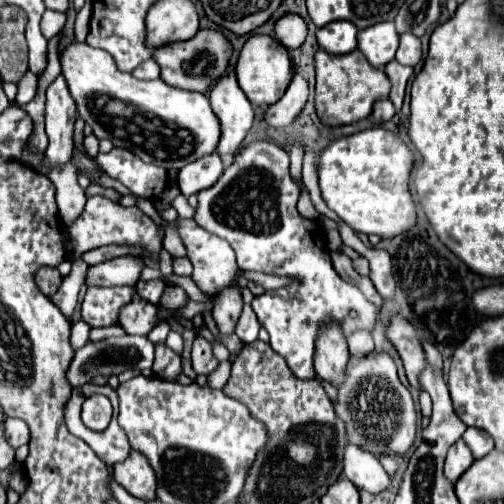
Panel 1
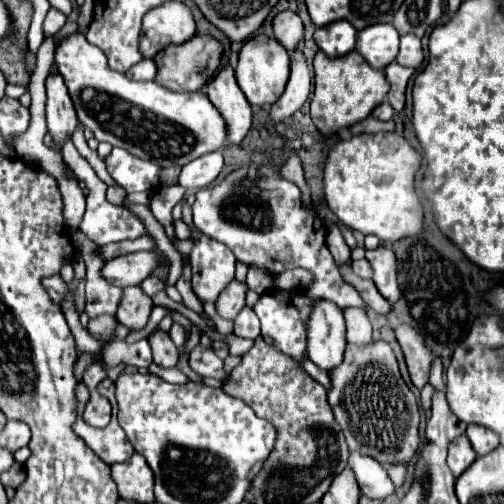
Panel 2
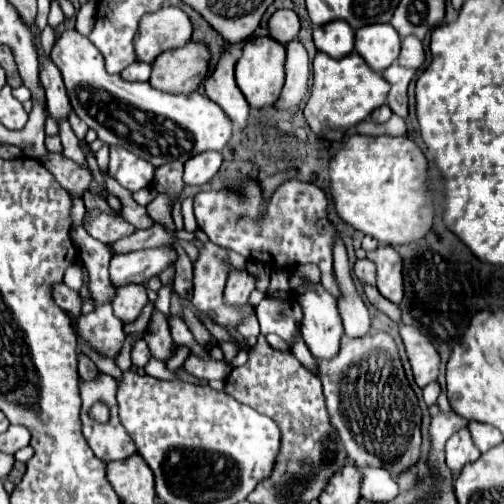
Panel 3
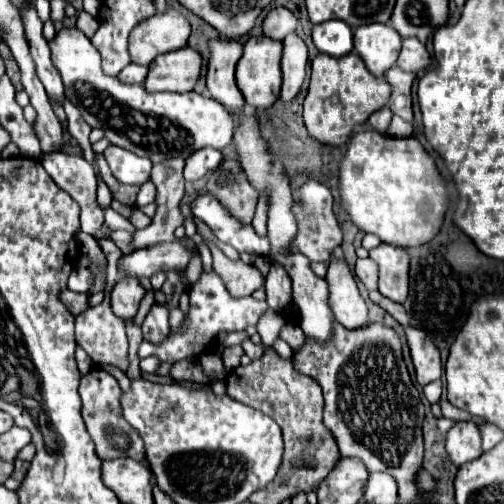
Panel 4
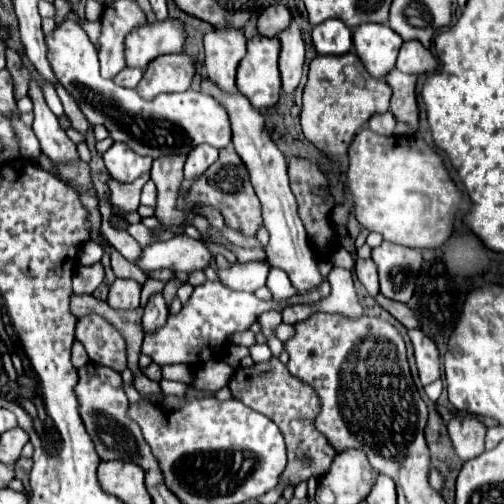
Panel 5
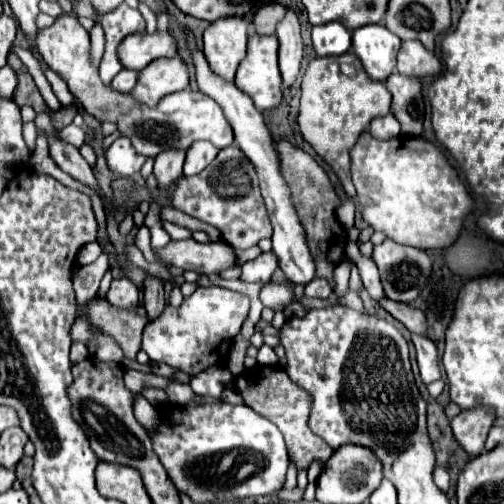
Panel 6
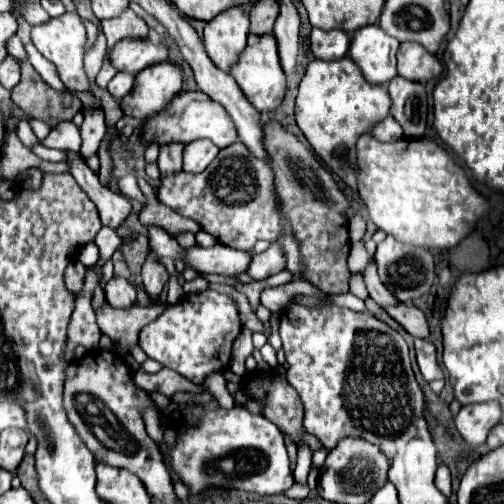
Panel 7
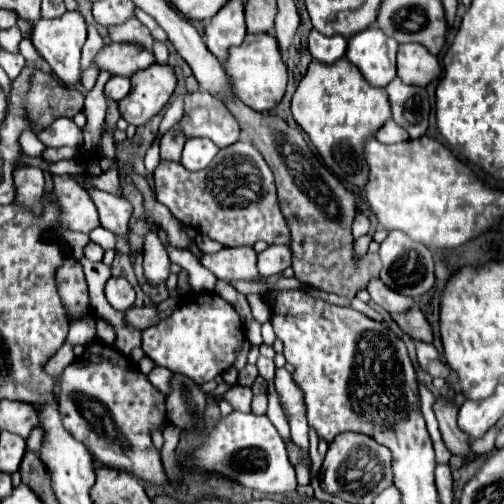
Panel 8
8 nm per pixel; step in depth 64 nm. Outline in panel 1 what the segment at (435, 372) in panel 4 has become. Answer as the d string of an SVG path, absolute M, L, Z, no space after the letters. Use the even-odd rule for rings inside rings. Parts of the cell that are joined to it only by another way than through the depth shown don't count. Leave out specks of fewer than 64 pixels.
M394 316L390 326L388 326L388 330L386 330L386 336L390 338L390 342L400 352L410 384L416 390L420 390L418 376L426 368L428 362L426 362L426 354L424 354L422 342L418 340L418 334L416 334L414 326L408 320L404 320L402 316Z

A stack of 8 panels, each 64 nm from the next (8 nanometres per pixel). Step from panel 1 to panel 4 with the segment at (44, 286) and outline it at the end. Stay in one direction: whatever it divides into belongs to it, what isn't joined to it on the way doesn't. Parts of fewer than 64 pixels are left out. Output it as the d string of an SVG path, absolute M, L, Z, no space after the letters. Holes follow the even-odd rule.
M64 290L62 294L60 294L60 300L68 306L68 310L74 314L74 316L78 316L78 314L82 314L84 310L88 310L90 306L88 306L88 294L78 294L78 292L72 292L72 290Z

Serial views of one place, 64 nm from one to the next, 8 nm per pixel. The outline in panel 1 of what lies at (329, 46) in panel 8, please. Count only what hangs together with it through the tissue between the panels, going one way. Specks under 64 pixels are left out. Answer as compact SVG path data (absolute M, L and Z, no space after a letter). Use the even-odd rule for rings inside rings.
M338 20L336 24L326 24L318 28L316 40L322 50L328 54L348 54L356 50L356 26L348 24L346 20Z

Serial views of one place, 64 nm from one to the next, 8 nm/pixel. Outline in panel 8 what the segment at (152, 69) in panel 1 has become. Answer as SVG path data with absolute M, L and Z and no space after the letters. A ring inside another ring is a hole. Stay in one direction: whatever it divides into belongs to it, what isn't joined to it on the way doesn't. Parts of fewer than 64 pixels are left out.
M112 76L104 86L104 96L118 102L130 92L130 80L124 76Z

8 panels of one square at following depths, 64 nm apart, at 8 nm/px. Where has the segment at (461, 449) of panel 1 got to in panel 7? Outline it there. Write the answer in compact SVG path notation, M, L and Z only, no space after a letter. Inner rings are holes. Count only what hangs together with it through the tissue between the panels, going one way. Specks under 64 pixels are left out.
M484 402L484 404L468 404L462 406L460 412L454 416L454 424L458 434L470 444L480 446L486 442L488 432L500 422L502 412L496 402Z

